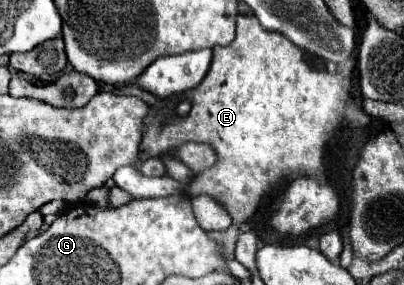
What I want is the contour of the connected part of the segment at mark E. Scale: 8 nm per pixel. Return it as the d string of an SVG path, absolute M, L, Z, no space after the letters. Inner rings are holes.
M238 16L236 38L232 40L232 44L228 44L226 48L214 48L212 66L204 82L184 94L194 102L188 116L176 116L174 108L150 110L150 114L146 116L144 136L140 144L140 150L146 154L164 154L184 142L202 142L210 144L216 150L216 166L194 176L188 194L210 194L226 208L230 208L233 220L230 228L220 235L217 235L217 232L209 232L210 237L223 244L226 258L235 259L238 226L256 212L260 202L270 194L274 186L284 186L294 178L306 174L324 174L324 146L330 142L328 130L334 124L355 122L366 126L370 123L371 117L354 106L349 93L343 87L343 80L351 76L354 64L354 59L349 58L339 65L335 74L310 68L304 60L304 50L292 44L284 34L266 32L256 16Z

